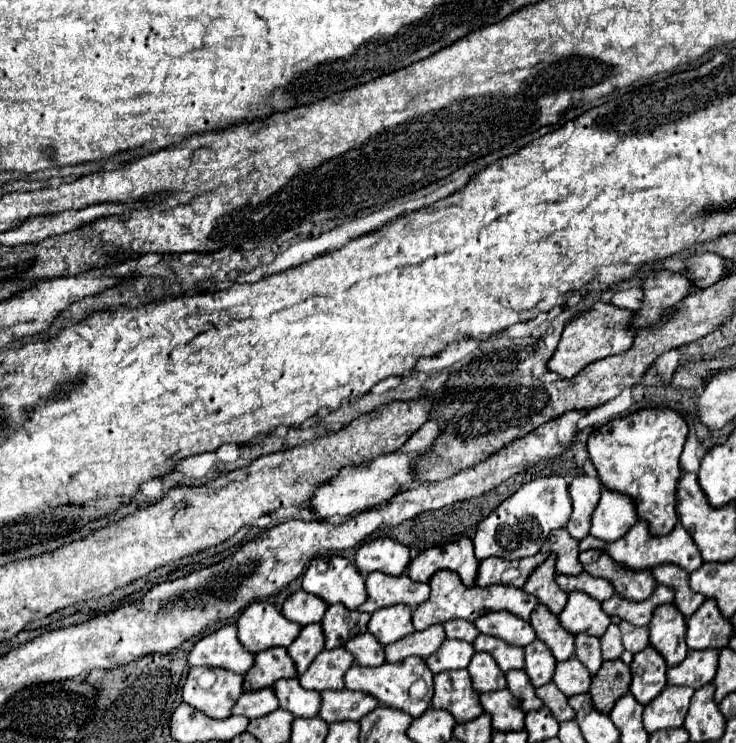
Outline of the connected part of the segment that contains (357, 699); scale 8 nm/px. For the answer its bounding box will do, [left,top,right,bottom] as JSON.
[319,690,379,724]

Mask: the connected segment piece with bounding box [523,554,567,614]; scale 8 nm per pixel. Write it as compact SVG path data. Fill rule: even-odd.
M549 554L549 558L529 576L523 590L537 596L553 614L563 612L567 604L567 592L555 582L555 554Z

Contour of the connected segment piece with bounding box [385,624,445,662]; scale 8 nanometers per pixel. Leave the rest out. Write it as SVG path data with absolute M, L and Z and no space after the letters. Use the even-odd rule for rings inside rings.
M435 624L423 632L413 632L389 646L385 646L387 662L401 662L407 656L427 658L439 650L445 640L445 630L441 624Z

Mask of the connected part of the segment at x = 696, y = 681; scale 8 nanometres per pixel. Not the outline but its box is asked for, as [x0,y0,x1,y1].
[667,648,719,690]

